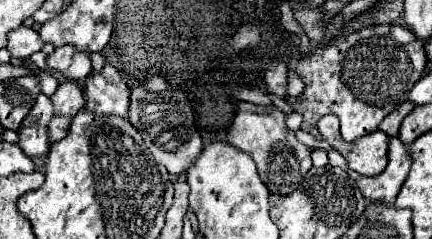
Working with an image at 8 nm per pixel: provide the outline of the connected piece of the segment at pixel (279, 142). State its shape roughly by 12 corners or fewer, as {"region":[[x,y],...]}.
{"region":[[239,103],[229,143],[251,155],[271,193],[311,169],[279,109]]}

